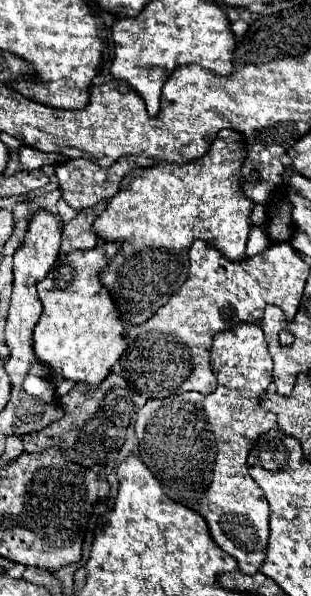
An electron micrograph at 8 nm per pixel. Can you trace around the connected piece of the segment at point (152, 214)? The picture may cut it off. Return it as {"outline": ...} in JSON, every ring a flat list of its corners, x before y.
{"outline":[[221,130,211,144,209,152,185,164,155,164,153,168,137,168,121,182,121,190,109,200,105,212,95,220,93,228,105,242,123,242,123,250,105,266,101,282,109,288,125,326,137,326,147,322,155,310,159,310,171,294,175,294,187,278,187,252,193,240,201,238,215,246,229,260,243,260,245,246,251,232,251,212,255,202,245,196,241,188,241,166,247,158,247,146,235,130]]}

